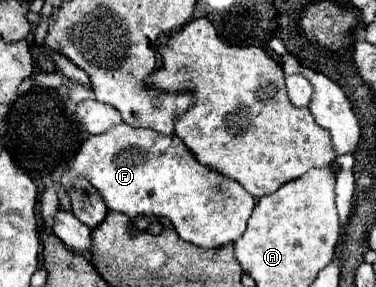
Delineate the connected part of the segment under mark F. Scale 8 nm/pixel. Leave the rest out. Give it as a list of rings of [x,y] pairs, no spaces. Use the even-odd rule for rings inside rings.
[[[118,124],[106,130],[104,134],[90,136],[82,142],[78,154],[74,156],[74,160],[68,164],[68,168],[60,178],[60,188],[68,192],[68,188],[76,182],[76,178],[86,178],[100,192],[108,210],[126,214],[128,218],[136,216],[168,218],[172,228],[182,240],[200,248],[220,248],[230,242],[236,242],[244,234],[246,222],[254,208],[254,196],[248,194],[238,180],[208,170],[208,166],[200,164],[176,134],[172,136],[156,134],[156,130],[132,128],[128,124]]]

